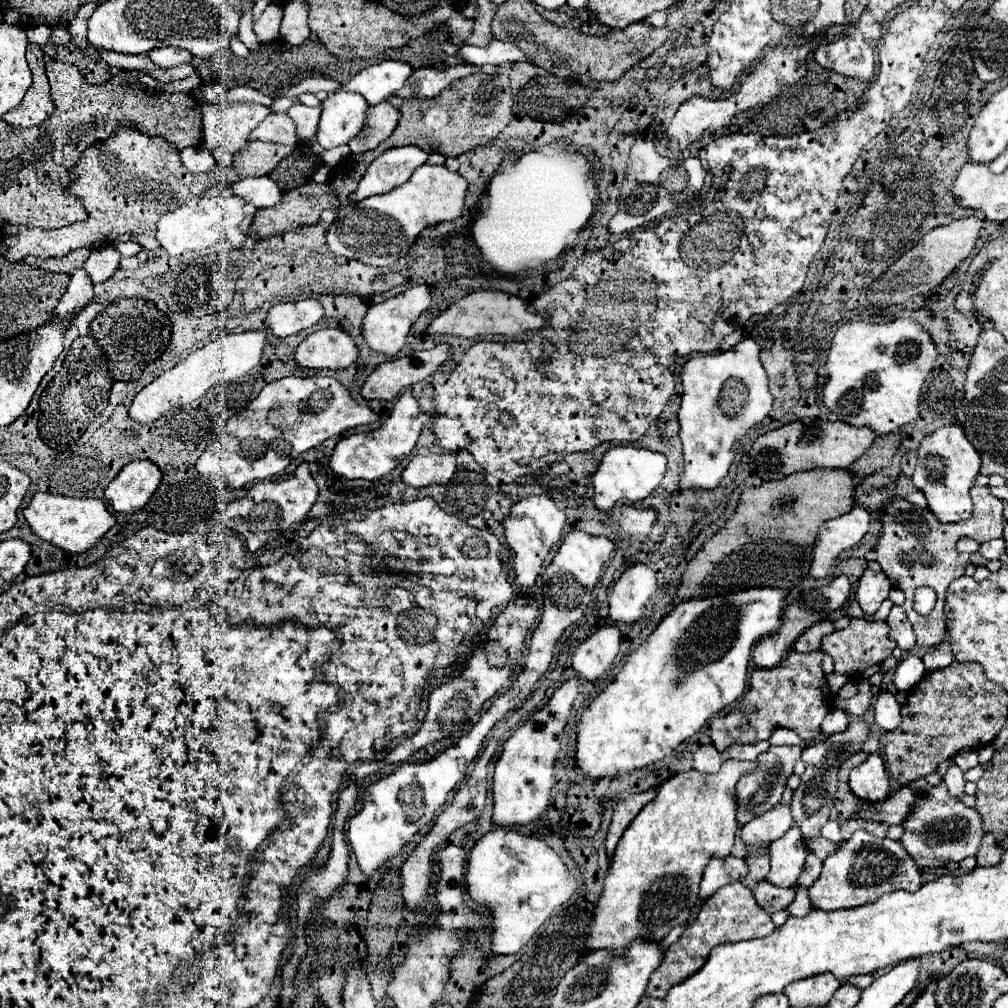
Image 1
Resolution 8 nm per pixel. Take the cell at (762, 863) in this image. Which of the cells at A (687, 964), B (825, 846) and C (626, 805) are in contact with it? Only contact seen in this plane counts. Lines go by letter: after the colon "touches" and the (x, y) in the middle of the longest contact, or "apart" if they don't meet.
A: touches (746, 886)
B: apart
C: apart

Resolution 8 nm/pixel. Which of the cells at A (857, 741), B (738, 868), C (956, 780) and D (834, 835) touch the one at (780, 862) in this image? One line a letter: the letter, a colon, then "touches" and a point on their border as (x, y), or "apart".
A: touches (799, 828)
B: apart
C: apart
D: apart

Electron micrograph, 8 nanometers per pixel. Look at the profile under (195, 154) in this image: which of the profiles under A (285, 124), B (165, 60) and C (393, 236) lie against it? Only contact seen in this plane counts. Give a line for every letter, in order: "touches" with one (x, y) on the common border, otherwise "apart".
A: apart
B: apart
C: apart

